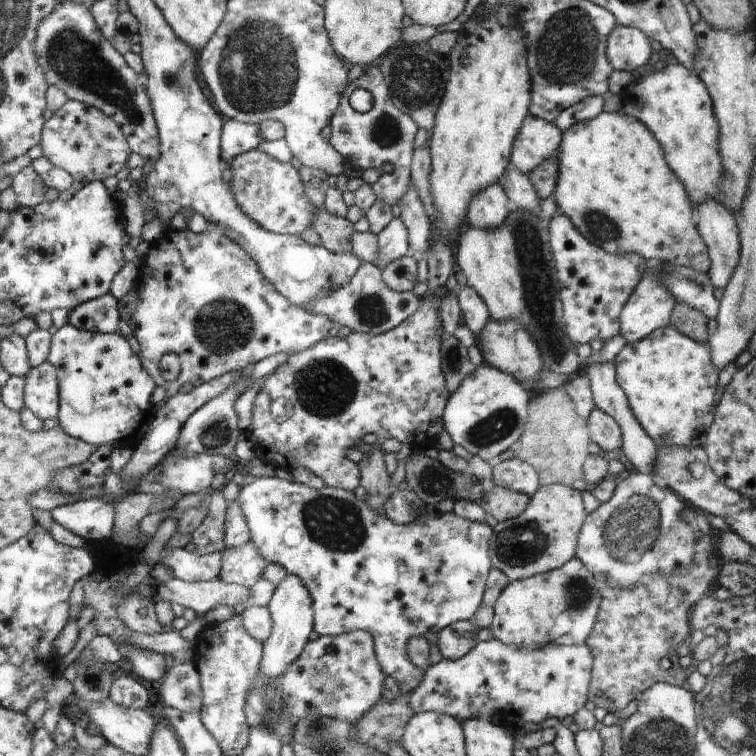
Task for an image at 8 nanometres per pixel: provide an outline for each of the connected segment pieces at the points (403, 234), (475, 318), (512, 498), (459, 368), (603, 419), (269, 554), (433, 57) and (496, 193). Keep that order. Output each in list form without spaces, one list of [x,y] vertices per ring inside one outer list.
[[[400,218],[388,222],[388,226],[377,234],[378,262],[381,269],[390,262],[405,256],[410,245],[408,244],[407,228]]]
[[[468,285],[457,291],[457,298],[462,311],[462,323],[475,337],[478,337],[478,334],[484,330],[486,322],[491,318],[488,307],[476,290]]]
[[[494,485],[489,491],[483,493],[479,505],[486,511],[488,517],[502,522],[522,514],[530,498],[531,496],[526,496],[521,492]]]
[[[442,328],[441,335],[441,374],[444,375],[447,390],[452,394],[462,384],[466,376],[474,372],[474,364],[468,358],[468,349],[458,342],[454,335],[450,336]]]
[[[594,407],[590,412],[588,420],[585,420],[590,440],[598,444],[602,450],[608,452],[611,450],[620,450],[622,446],[622,431],[614,418],[609,414],[602,412],[600,408]]]
[[[258,477],[257,480],[240,489],[239,498],[251,536],[249,540],[258,548],[258,554],[261,554],[268,564],[279,564],[284,567],[287,574],[298,576],[308,589],[312,599],[314,631],[319,636],[340,636],[355,630],[366,631],[374,640],[376,658],[380,668],[385,675],[398,682],[401,692],[411,693],[422,682],[425,672],[425,669],[416,668],[408,660],[408,654],[404,650],[408,640],[418,638],[418,636],[424,637],[428,630],[438,633],[442,628],[455,622],[472,620],[482,602],[488,572],[492,567],[489,559],[489,542],[493,528],[486,521],[472,522],[472,520],[456,516],[452,511],[438,512],[434,508],[428,508],[414,522],[398,524],[386,517],[384,513],[378,514],[378,512],[370,510],[370,506],[358,499],[353,491],[329,487],[326,484],[320,489],[312,489],[294,480],[288,481],[278,477]]]
[[[400,38],[394,46],[386,50],[386,54],[382,55],[382,64],[379,66],[394,106],[410,116],[418,128],[430,134],[435,125],[438,107],[445,94],[449,74],[452,72],[454,54],[434,52],[430,46],[430,40],[420,44],[406,44]]]
[[[498,183],[490,184],[472,198],[466,212],[466,223],[482,230],[496,230],[506,222],[513,209],[504,188]]]

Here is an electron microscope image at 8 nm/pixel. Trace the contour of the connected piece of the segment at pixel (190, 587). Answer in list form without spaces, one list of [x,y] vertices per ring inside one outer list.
[[[176,578],[162,586],[155,581],[153,600],[178,602],[202,617],[218,604],[226,604],[232,608],[236,604],[244,605],[250,596],[252,596],[250,588],[236,583],[225,583],[219,578],[202,582],[181,581]]]

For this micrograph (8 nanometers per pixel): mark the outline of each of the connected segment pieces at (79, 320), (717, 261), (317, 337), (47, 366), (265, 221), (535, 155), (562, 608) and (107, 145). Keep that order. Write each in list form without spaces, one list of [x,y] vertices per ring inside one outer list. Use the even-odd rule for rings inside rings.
[[[108,293],[78,305],[69,312],[67,322],[78,330],[108,334],[119,332],[118,322],[121,319],[119,306],[119,300]]]
[[[706,200],[704,204],[698,206],[696,223],[700,238],[706,244],[708,254],[710,255],[710,270],[707,272],[708,278],[710,278],[710,282],[712,282],[715,288],[724,290],[728,282],[730,282],[730,278],[732,278],[736,265],[739,263],[741,235],[736,219],[723,203],[716,202],[716,200]]]
[[[208,222],[206,231],[198,234],[188,227],[180,230],[165,227],[162,236],[150,242],[149,248],[149,254],[143,256],[137,266],[136,284],[140,292],[140,302],[128,324],[140,345],[140,359],[144,370],[154,379],[156,386],[165,390],[163,402],[178,394],[185,384],[200,386],[280,352],[298,354],[328,337],[328,332],[334,326],[330,318],[290,304],[264,278],[250,254],[246,254],[241,246],[222,232],[220,226],[212,222]],[[164,354],[176,354],[180,358],[180,376],[174,382],[166,382],[162,378],[158,364]]]
[[[46,360],[40,366],[31,368],[26,375],[25,408],[31,410],[42,421],[56,418],[58,410],[56,371],[53,364]]]
[[[254,149],[238,154],[227,163],[232,172],[230,194],[250,220],[266,232],[283,235],[301,235],[311,226],[316,206],[310,202],[303,188],[299,171],[291,164],[284,164],[262,150]]]
[[[526,115],[514,139],[510,162],[520,172],[530,174],[538,164],[556,153],[562,134],[554,123]]]
[[[571,558],[564,566],[509,582],[494,606],[490,624],[493,638],[504,644],[542,648],[546,644],[578,645],[590,636],[598,620],[603,584],[578,560]]]
[[[67,99],[64,106],[46,120],[39,144],[42,156],[52,166],[66,170],[74,181],[89,183],[106,180],[108,176],[114,176],[118,170],[124,168],[130,156],[126,139],[125,134],[122,134],[121,126],[118,126],[109,115],[98,110],[97,107]]]

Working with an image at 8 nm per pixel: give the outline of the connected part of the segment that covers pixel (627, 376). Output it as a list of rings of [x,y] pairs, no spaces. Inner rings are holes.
[[[670,325],[657,328],[642,340],[627,342],[616,356],[616,382],[626,393],[630,410],[636,420],[658,447],[662,444],[667,447],[704,448],[716,401],[719,399],[719,371],[714,368],[710,357],[710,344],[707,341],[698,342],[688,338]]]

